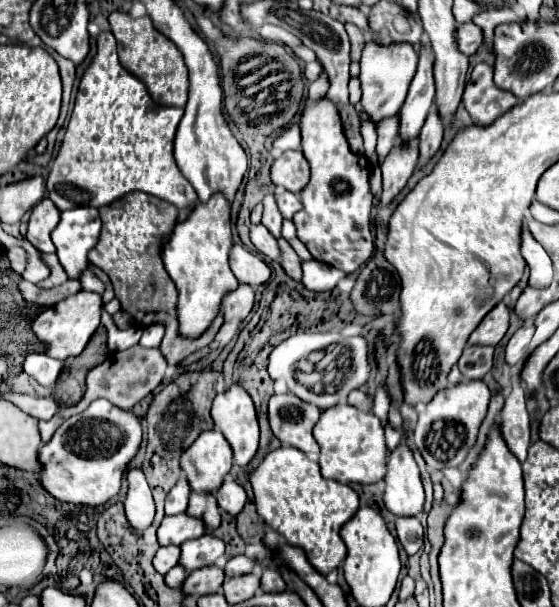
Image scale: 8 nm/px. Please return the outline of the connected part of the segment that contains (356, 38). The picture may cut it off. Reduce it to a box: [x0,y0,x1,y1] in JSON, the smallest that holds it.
[346,24,366,60]

